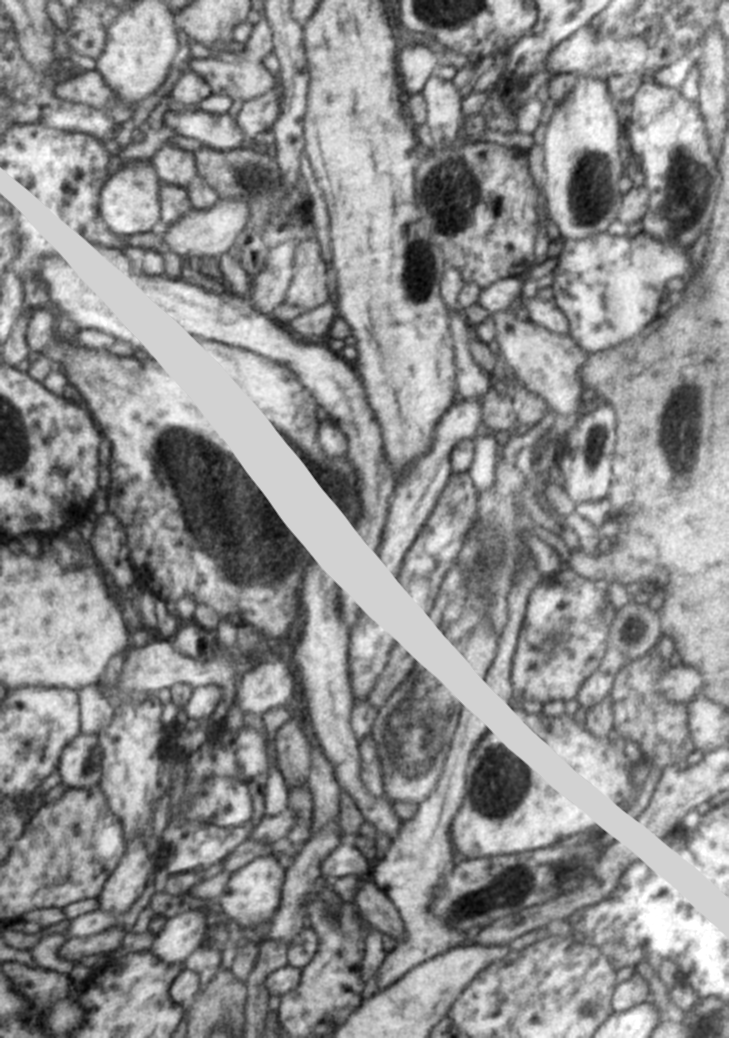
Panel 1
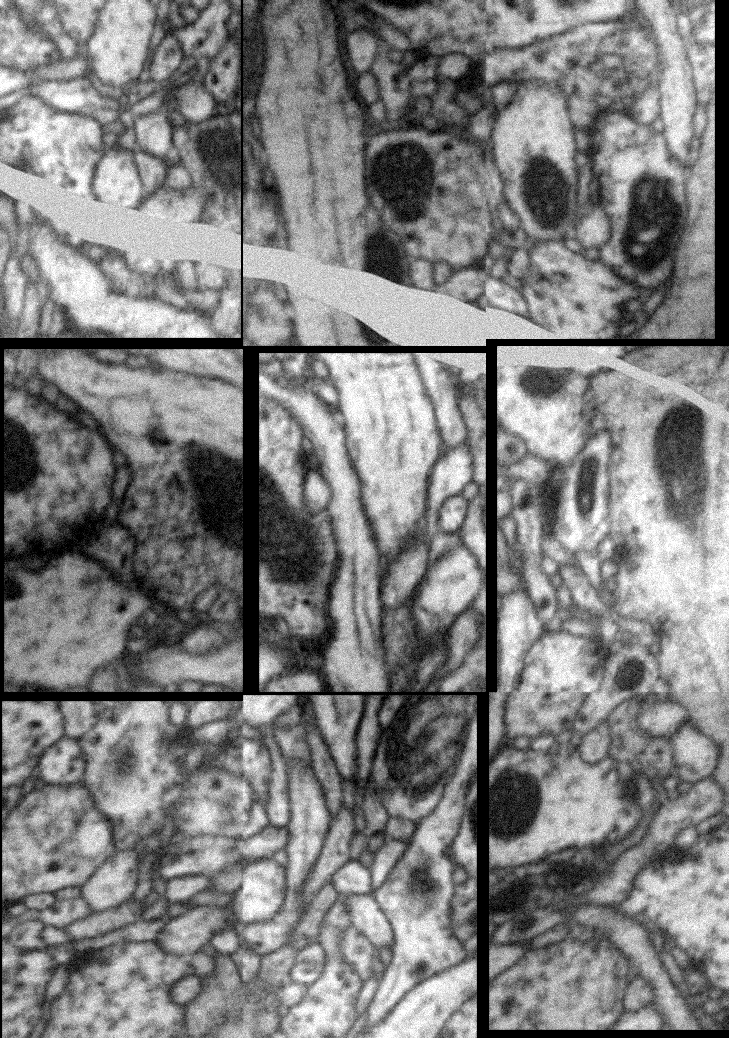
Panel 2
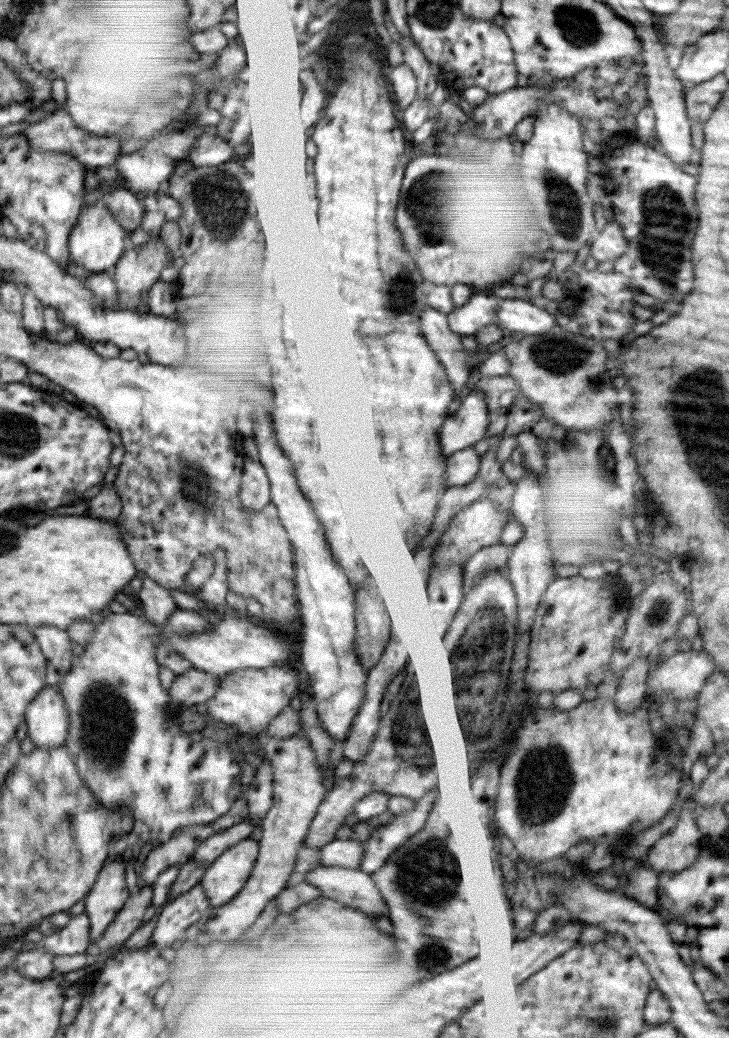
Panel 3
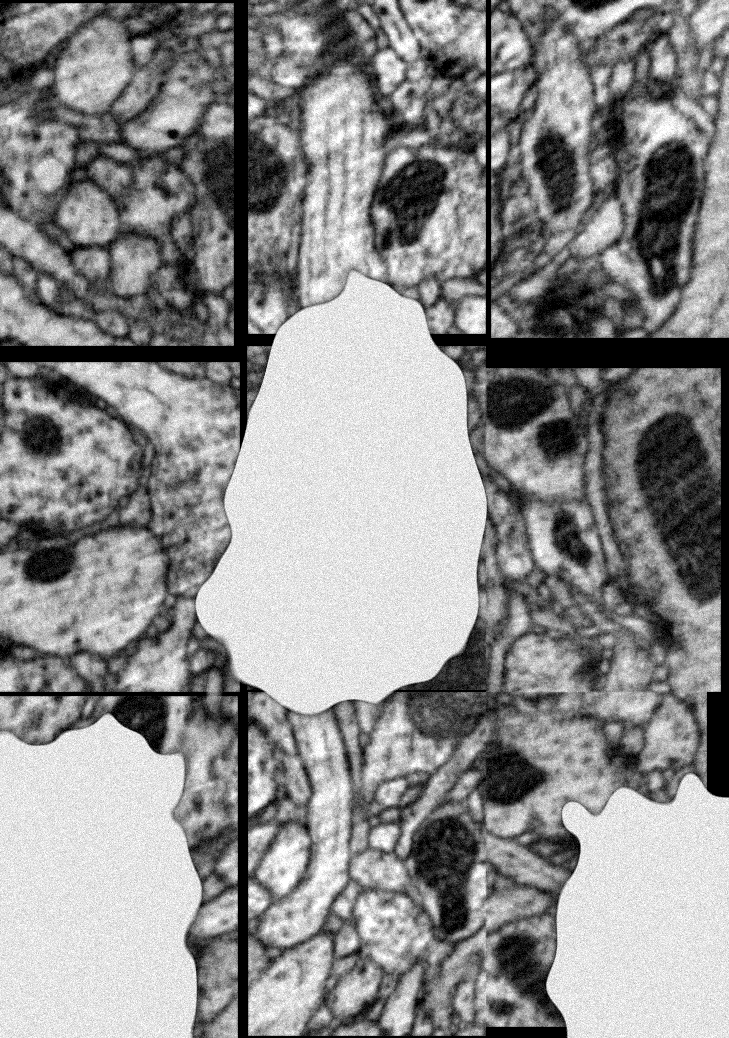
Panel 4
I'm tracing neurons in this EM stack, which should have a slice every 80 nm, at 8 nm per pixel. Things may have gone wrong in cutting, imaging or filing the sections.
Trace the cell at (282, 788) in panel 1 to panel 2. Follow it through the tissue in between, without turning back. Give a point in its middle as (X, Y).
(278, 808)

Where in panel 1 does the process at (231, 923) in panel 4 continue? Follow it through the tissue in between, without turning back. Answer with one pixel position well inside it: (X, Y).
(182, 935)

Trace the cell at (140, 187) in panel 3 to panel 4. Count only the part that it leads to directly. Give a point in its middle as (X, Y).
(188, 89)

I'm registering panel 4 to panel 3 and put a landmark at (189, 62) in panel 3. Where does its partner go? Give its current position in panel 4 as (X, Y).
(181, 28)

